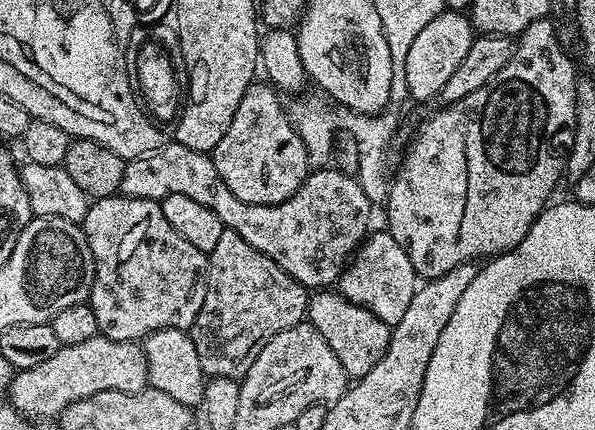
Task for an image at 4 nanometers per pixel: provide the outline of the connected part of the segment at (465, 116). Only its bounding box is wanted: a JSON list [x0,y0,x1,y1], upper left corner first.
[384,17,578,279]

